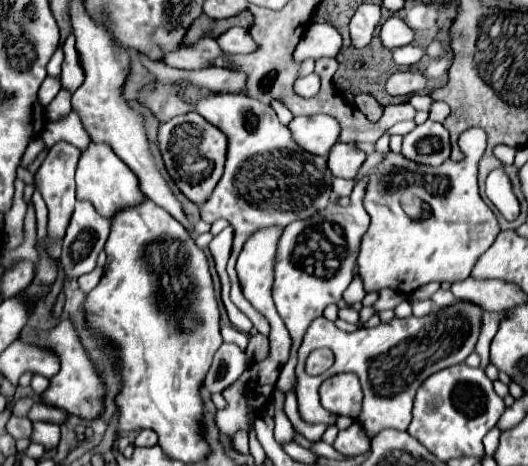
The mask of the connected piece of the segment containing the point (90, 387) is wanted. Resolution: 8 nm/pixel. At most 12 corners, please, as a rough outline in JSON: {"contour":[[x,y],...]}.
{"contour":[[63,319],[35,345],[51,349],[61,369],[43,391],[45,405],[85,421],[105,409],[105,385]]}

